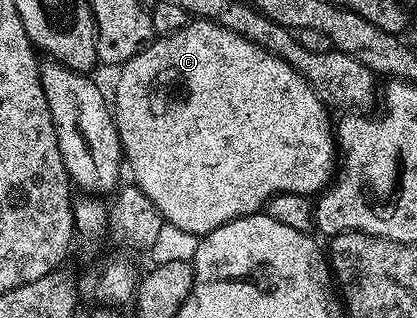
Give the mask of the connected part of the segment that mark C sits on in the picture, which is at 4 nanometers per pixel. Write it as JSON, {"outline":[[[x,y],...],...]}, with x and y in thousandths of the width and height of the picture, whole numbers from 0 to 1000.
{"outline":[[[484,60],[451,63],[448,82],[422,104],[403,104],[365,126],[319,186],[309,186],[283,220],[285,258],[276,267],[271,305],[271,365],[276,403],[285,409],[285,453],[295,462],[302,516],[314,516],[321,579],[333,585],[376,651],[393,698],[439,733],[494,739],[540,701],[573,682],[619,673],[650,623],[667,607],[763,610],[784,591],[808,519],[808,431],[799,415],[799,368],[784,358],[775,333],[777,308],[758,292],[755,277],[719,236],[710,217],[674,182],[655,176],[640,154],[628,154],[595,116],[544,91],[516,66]]]}

